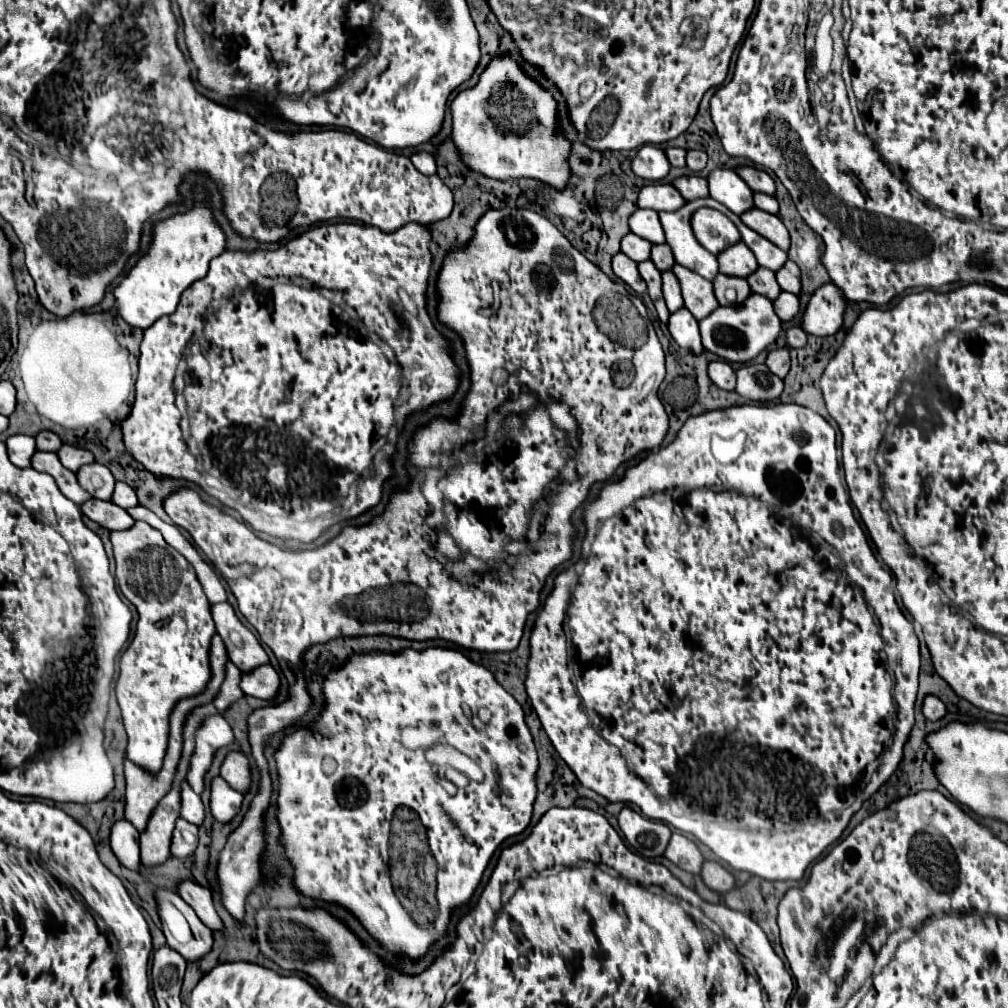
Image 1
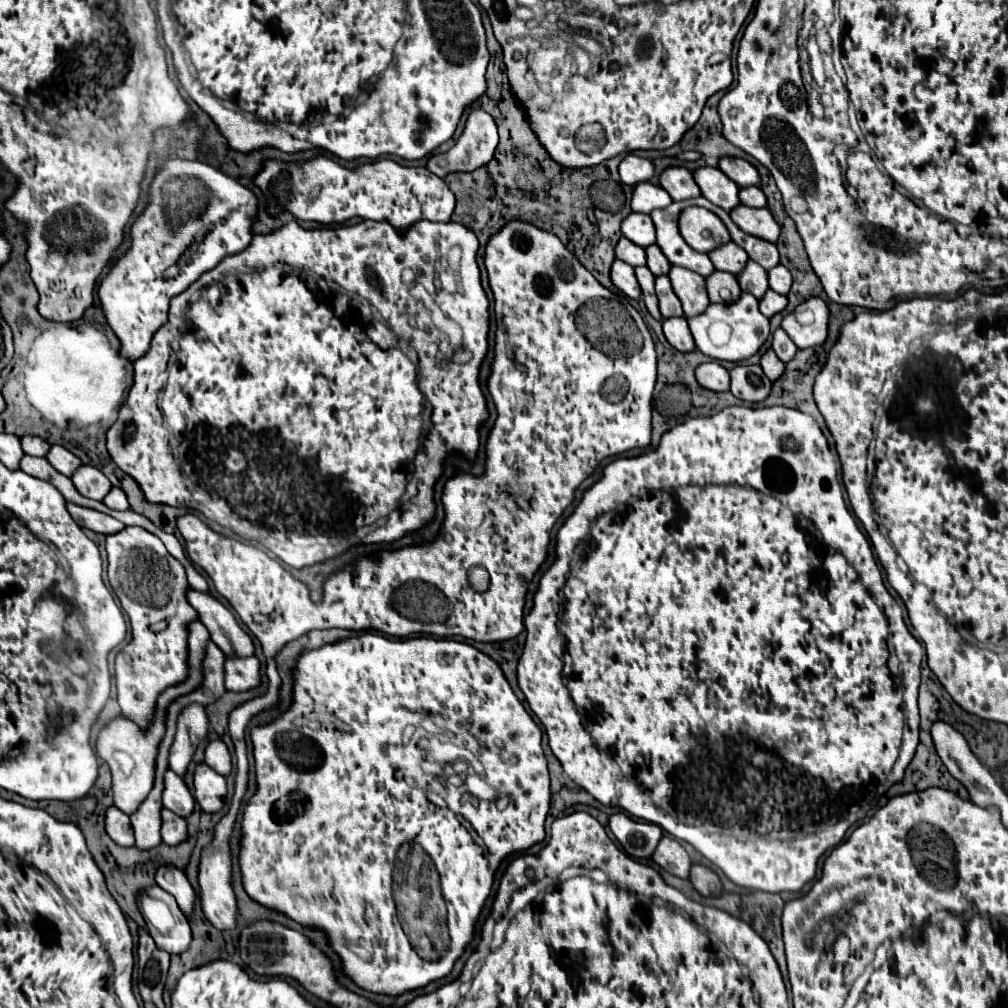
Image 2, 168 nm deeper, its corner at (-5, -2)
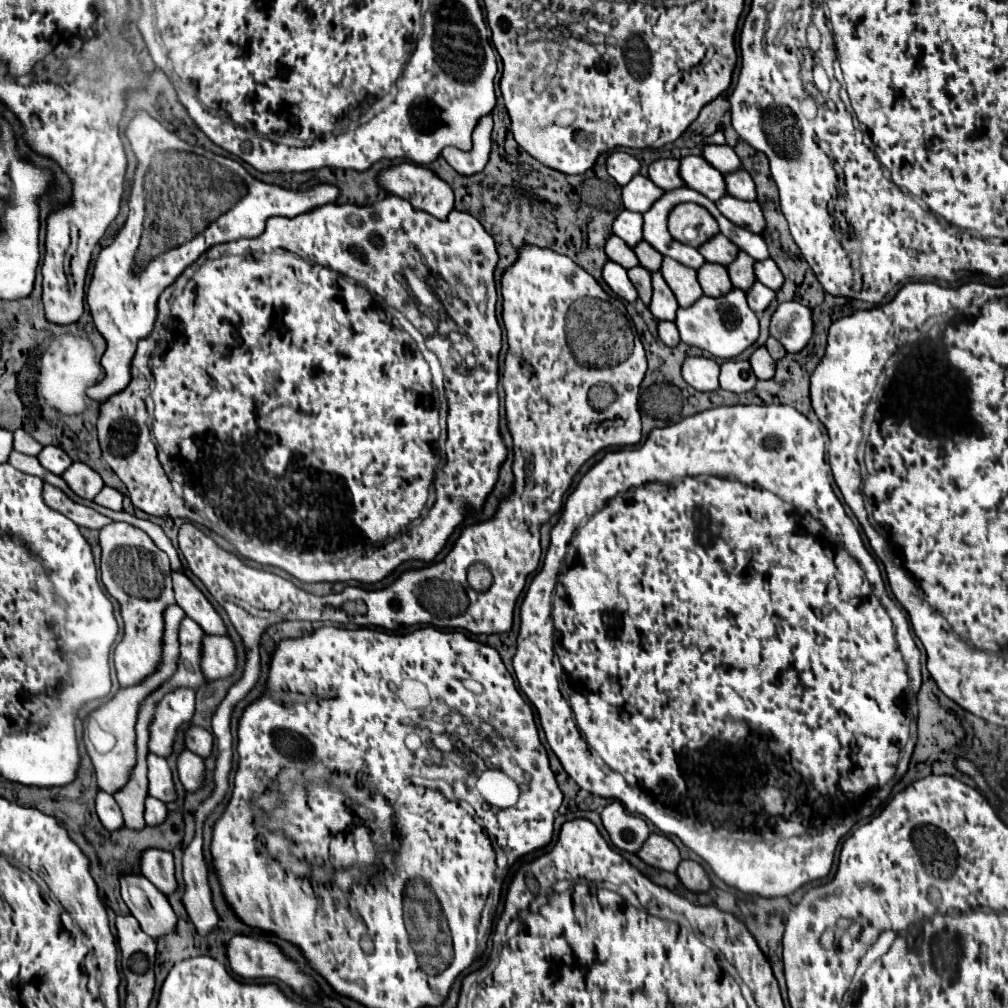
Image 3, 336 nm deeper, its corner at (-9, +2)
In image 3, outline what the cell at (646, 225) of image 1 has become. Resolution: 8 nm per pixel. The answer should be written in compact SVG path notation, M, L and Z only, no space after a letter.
M622 210L616 216L616 220L612 222L612 232L616 236L620 236L628 246L638 244L642 240L642 236L640 236L640 220L642 220L640 214L630 212L630 210Z

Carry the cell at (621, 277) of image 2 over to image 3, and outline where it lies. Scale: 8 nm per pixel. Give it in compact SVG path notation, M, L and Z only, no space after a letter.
M606 262L602 268L602 278L604 282L612 288L614 294L618 294L622 300L626 302L636 302L636 288L632 288L632 282L628 280L628 274L624 268L620 268L620 264L616 262Z

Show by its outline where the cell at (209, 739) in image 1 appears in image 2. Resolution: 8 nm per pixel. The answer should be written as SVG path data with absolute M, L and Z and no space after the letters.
M190 704L178 718L178 732L176 740L170 750L170 768L178 776L186 776L188 764L192 762L192 756L198 748L198 744L208 742L210 734L210 720L200 704Z

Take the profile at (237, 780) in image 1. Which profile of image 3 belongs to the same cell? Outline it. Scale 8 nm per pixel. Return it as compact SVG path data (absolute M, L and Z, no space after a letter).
M188 726L186 728L184 746L188 750L192 750L194 754L206 758L212 752L212 744L214 744L214 738L212 738L212 734L208 730L204 730L200 726Z

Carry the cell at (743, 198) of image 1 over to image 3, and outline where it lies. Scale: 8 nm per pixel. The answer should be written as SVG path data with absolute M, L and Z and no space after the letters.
M684 156L680 160L680 176L688 188L704 194L712 202L716 202L720 196L726 196L722 174L702 156Z

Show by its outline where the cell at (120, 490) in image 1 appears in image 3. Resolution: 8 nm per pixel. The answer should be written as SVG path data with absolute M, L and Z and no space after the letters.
M104 486L100 490L100 494L94 498L94 502L100 506L106 506L110 510L122 510L122 494L110 486Z

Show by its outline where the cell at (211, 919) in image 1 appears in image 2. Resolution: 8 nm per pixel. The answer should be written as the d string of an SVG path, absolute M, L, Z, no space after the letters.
M162 866L156 872L156 882L160 888L176 898L178 906L186 916L192 916L196 904L196 890L182 870L178 870L176 866Z

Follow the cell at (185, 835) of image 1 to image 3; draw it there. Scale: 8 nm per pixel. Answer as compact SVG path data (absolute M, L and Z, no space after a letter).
M146 796L144 800L144 820L148 826L158 826L162 824L166 818L166 806L164 802L152 798L152 796Z

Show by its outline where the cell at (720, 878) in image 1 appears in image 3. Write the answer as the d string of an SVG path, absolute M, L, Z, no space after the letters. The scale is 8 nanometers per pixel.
M682 860L680 866L676 868L676 876L680 882L690 890L690 892L706 892L710 890L710 880L704 868L698 862L692 860Z

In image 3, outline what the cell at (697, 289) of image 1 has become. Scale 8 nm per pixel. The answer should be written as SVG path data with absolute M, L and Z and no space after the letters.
M664 258L662 266L660 266L660 274L666 280L666 284L670 286L670 290L674 292L680 306L686 308L702 296L702 288L696 280L696 270L684 266L672 258Z

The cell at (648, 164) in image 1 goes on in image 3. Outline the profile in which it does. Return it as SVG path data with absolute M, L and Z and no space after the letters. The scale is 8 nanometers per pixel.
M610 152L606 158L606 170L620 186L626 186L632 176L640 172L640 162L626 152Z

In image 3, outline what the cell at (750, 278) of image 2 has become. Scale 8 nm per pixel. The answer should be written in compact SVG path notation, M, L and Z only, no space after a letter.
M740 252L736 256L736 260L732 264L726 266L728 270L728 276L730 276L730 282L734 288L740 288L740 290L748 290L752 284L754 284L754 274L752 274L752 264L754 260L746 254L746 252Z

